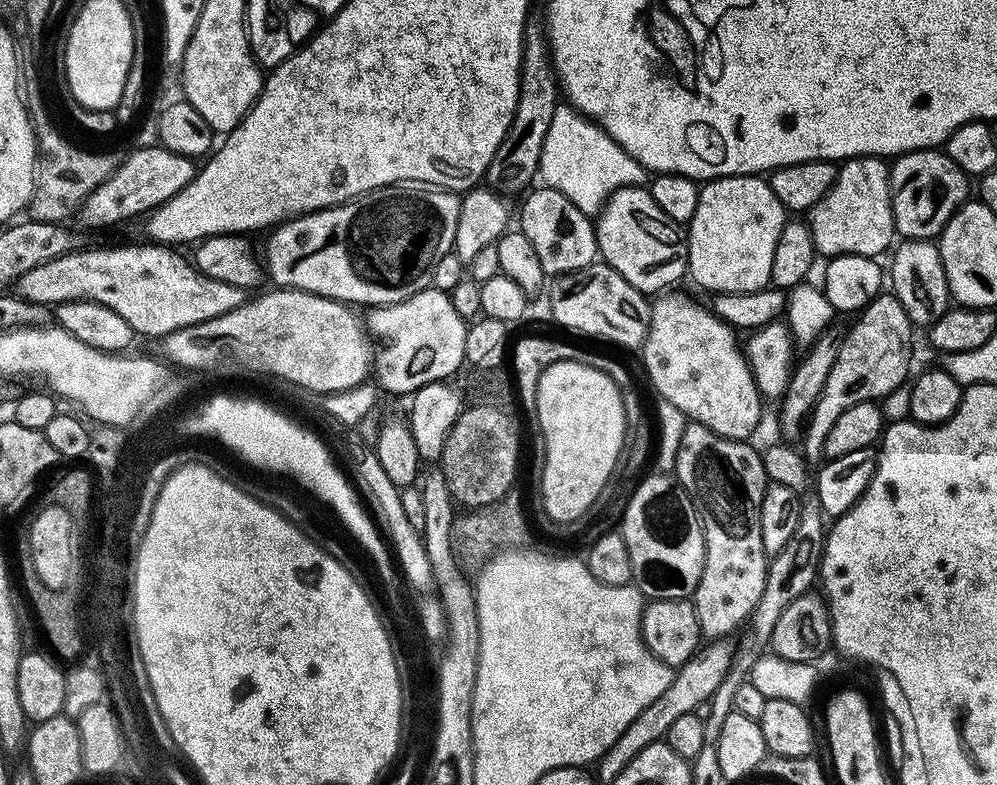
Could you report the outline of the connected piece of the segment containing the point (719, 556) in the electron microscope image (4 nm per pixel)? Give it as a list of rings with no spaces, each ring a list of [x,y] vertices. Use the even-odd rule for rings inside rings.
[[[691,421],[684,427],[672,467],[677,483],[683,486],[684,493],[692,500],[704,535],[704,569],[690,599],[698,614],[701,637],[712,642],[723,641],[739,624],[741,627],[747,621],[758,606],[766,586],[770,557],[762,546],[760,507],[770,481],[764,474],[763,455],[759,451],[755,452],[750,445],[748,442],[722,438],[706,426]]]

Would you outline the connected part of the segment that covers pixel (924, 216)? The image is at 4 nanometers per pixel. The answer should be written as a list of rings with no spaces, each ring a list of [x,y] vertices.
[[[923,148],[891,161],[888,174],[897,233],[905,240],[935,241],[950,218],[969,199],[970,178],[943,150]]]

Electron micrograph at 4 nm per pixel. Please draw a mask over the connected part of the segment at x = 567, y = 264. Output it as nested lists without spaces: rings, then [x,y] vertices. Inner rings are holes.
[[[545,186],[536,187],[527,193],[529,196],[520,208],[518,228],[534,245],[545,277],[564,276],[567,272],[577,272],[590,266],[598,256],[596,229],[590,216],[583,213],[570,198],[566,198],[566,195],[560,194],[558,190]]]

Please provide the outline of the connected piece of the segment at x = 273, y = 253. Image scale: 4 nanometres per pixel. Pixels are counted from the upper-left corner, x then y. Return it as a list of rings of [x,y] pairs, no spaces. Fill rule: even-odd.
[[[389,186],[387,188],[375,188],[373,192],[366,192],[363,196],[349,200],[346,204],[337,204],[334,208],[319,208],[316,212],[309,212],[303,216],[289,219],[279,226],[273,227],[267,233],[268,245],[262,248],[262,264],[266,269],[266,276],[273,280],[273,285],[281,288],[301,288],[304,292],[313,292],[319,296],[325,296],[331,300],[341,301],[349,306],[356,304],[368,304],[367,306],[379,306],[381,304],[397,304],[414,294],[421,292],[423,288],[432,287],[432,278],[429,275],[431,268],[446,255],[453,251],[452,243],[454,234],[458,230],[458,210],[461,197],[455,192],[441,190],[431,186]]]

